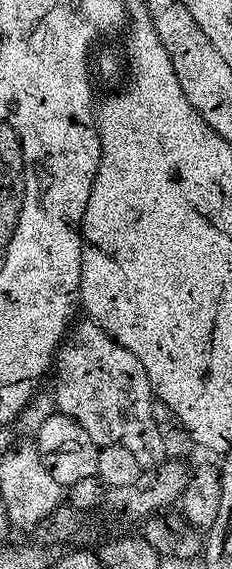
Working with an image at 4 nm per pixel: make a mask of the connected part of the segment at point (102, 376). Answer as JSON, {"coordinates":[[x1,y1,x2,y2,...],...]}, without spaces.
{"coordinates":[[92,319,74,323,66,335,55,357,55,373,57,372,57,408,62,416,70,416,74,422,91,438,91,442,101,448,112,444,123,446,138,454,154,439,152,410,154,394,149,386,149,379,141,364,133,354,123,346,119,346]]}

